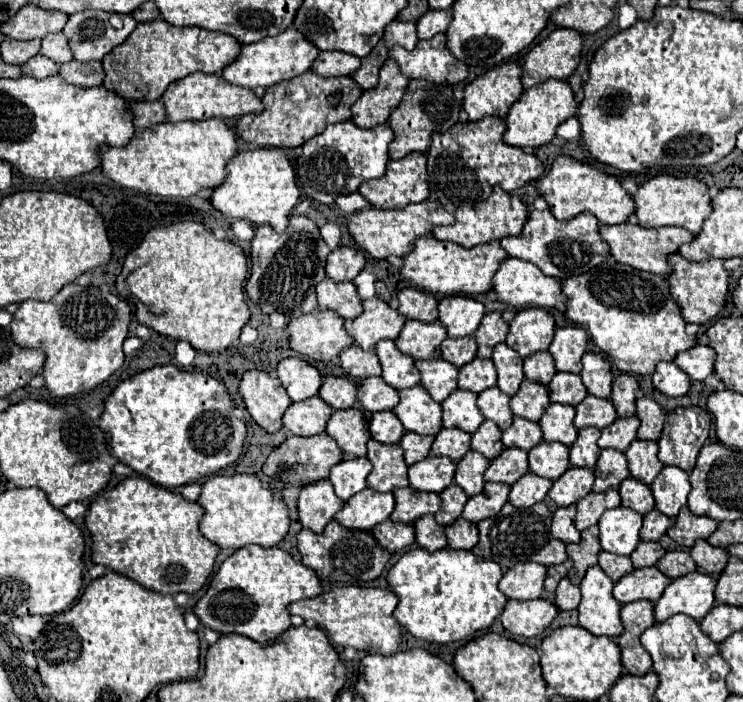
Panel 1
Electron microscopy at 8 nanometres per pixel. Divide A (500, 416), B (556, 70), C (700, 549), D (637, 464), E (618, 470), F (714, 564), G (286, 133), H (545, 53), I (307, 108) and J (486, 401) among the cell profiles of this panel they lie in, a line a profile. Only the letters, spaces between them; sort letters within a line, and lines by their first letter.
A J
B H
C F
D
E
G I

